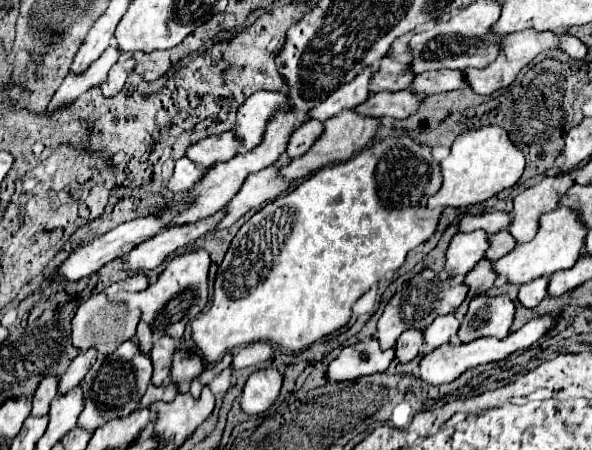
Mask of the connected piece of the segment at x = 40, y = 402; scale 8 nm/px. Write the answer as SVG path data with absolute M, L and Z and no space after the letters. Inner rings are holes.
M45 377L39 383L39 387L37 387L37 391L35 391L33 399L31 399L31 403L33 403L31 415L33 417L47 415L49 403L51 403L51 399L55 399L55 395L57 395L57 377Z

